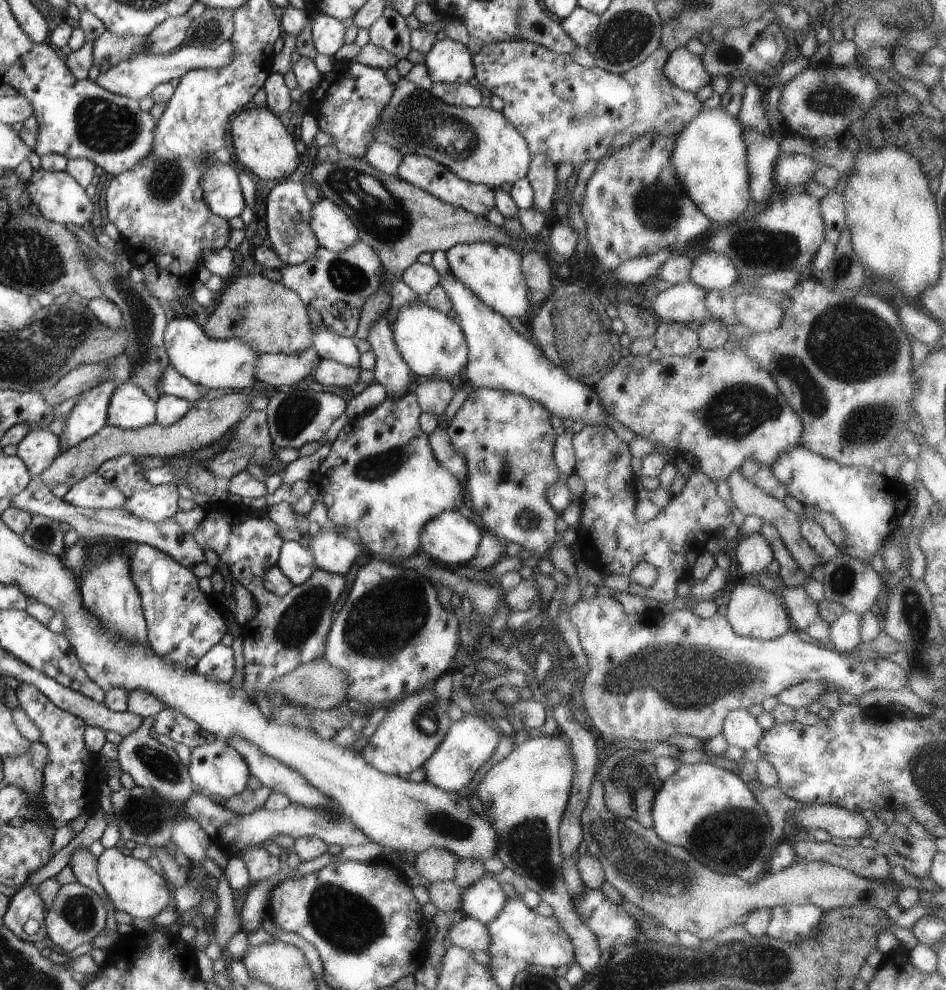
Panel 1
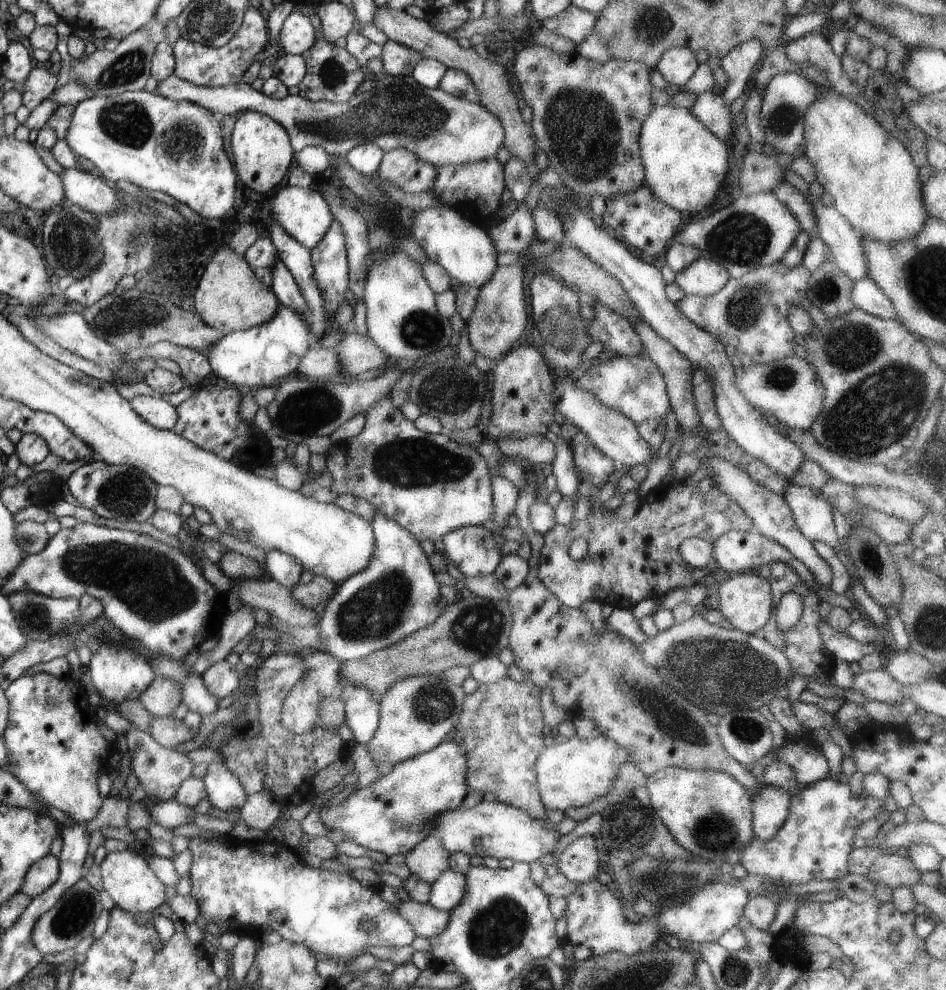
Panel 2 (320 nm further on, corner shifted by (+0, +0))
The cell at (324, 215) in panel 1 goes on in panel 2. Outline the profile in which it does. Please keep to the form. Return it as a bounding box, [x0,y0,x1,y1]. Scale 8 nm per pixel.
[272,186,334,249]

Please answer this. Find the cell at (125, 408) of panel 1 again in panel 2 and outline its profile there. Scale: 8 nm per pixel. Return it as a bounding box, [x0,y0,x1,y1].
[130,396,179,431]

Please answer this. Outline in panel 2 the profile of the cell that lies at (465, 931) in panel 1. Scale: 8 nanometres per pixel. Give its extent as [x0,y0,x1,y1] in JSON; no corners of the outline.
[394,899,449,939]

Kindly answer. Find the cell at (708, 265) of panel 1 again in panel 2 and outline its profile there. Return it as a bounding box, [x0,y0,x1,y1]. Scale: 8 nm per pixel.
[674,257,729,297]

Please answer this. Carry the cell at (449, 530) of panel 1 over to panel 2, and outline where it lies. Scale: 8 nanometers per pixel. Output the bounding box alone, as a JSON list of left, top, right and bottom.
[438,525,503,577]

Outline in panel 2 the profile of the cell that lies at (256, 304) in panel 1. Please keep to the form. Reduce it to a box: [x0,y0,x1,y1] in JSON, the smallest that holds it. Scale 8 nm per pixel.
[194,245,280,335]

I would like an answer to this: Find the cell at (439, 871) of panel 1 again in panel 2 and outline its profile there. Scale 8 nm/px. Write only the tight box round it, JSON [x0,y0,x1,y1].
[404,836,451,885]

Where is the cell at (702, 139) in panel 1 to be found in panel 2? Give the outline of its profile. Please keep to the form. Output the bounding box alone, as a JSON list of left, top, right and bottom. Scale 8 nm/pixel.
[640,106,728,214]

